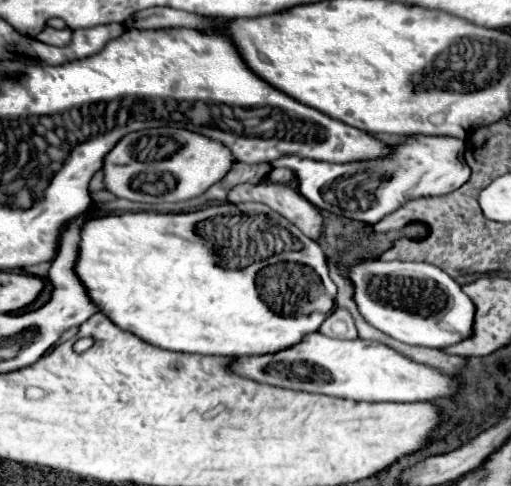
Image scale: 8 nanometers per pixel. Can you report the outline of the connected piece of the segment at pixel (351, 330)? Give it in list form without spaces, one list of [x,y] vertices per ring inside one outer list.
[[[337,307],[337,309],[329,315],[329,319],[321,325],[319,331],[323,331],[323,335],[333,337],[333,339],[355,339],[355,337],[357,337],[353,319],[351,319],[349,311],[343,309],[343,307]]]

